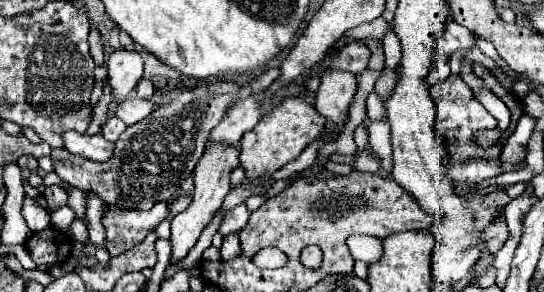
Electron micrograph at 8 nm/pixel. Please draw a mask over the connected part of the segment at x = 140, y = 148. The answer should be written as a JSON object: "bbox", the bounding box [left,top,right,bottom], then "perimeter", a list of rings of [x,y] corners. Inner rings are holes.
{"bbox":[52,79,242,209],"perimeter":[[[214,79],[206,83],[198,83],[194,87],[182,89],[170,103],[160,105],[154,109],[146,119],[138,121],[136,125],[126,127],[126,131],[116,141],[114,157],[96,163],[90,159],[82,159],[80,155],[70,155],[66,149],[52,149],[52,161],[56,173],[70,185],[78,189],[92,189],[96,191],[106,205],[118,205],[122,209],[150,209],[156,201],[172,201],[180,189],[180,183],[190,177],[196,161],[202,157],[206,147],[206,135],[222,121],[222,115],[226,115],[228,107],[238,99],[242,85],[238,81],[226,81],[226,79]]]}

